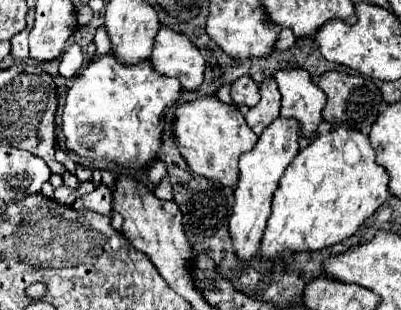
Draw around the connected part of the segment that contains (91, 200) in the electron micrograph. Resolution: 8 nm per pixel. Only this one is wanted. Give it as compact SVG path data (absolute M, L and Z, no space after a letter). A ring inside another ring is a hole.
M98 184L98 188L86 196L82 196L80 200L76 200L72 206L76 210L82 210L82 208L90 208L94 212L100 212L100 214L110 214L112 212L112 198L110 198L110 188L106 184Z

